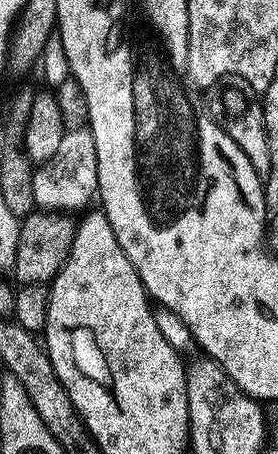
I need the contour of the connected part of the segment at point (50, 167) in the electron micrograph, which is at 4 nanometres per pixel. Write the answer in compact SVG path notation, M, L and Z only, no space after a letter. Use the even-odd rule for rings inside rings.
M90 127L68 129L59 147L49 161L42 163L41 172L33 181L34 203L43 210L72 212L83 207L98 193L98 156L93 148Z

